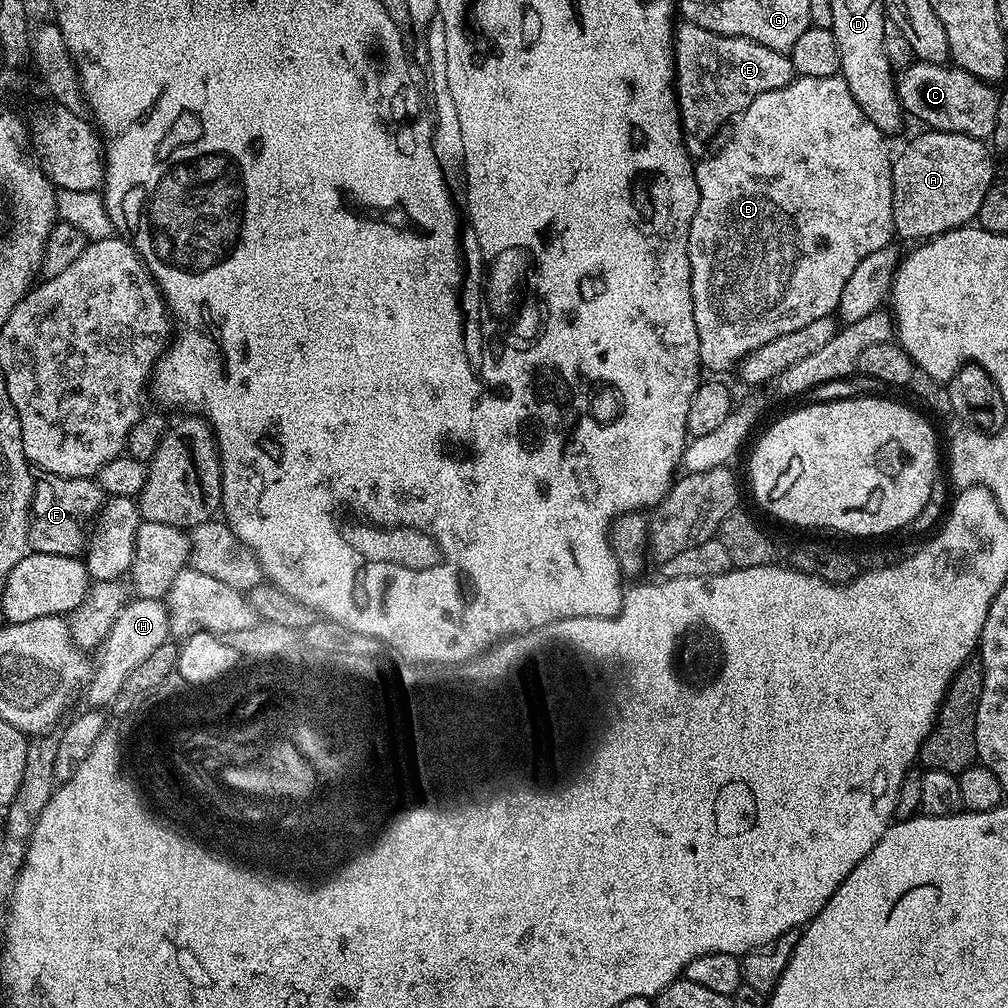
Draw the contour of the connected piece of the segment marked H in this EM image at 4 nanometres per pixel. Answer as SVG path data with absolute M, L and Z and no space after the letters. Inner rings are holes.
M160 598L148 600L129 599L127 606L114 618L114 626L110 626L110 634L98 649L100 657L94 660L94 669L86 685L88 700L93 709L104 710L115 705L118 694L122 690L122 682L126 682L126 674L143 662L158 646L169 643L170 621L165 601Z

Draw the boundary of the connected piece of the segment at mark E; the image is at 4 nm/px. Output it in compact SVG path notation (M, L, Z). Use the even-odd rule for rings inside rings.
M680 22L675 25L672 38L672 57L676 63L676 105L680 111L680 126L685 137L696 144L704 144L728 119L739 117L758 98L770 90L782 90L794 79L791 55L770 50L741 36L723 36L697 24Z

